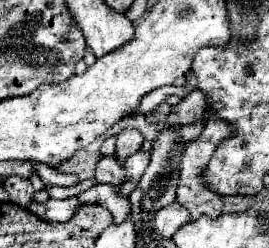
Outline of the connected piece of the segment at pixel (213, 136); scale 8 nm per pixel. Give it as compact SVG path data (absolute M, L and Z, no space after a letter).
M208 115L206 119L206 127L204 127L204 133L194 141L190 143L184 151L184 157L182 157L182 167L180 167L180 177L178 177L178 191L176 191L176 201L180 205L184 205L188 211L190 211L190 217L192 219L198 219L202 215L208 215L210 219L216 219L222 214L222 197L212 191L208 187L208 183L202 179L202 173L214 153L214 149L218 147L218 141L226 139L230 135L230 125L226 125L226 121L218 121L214 115Z

